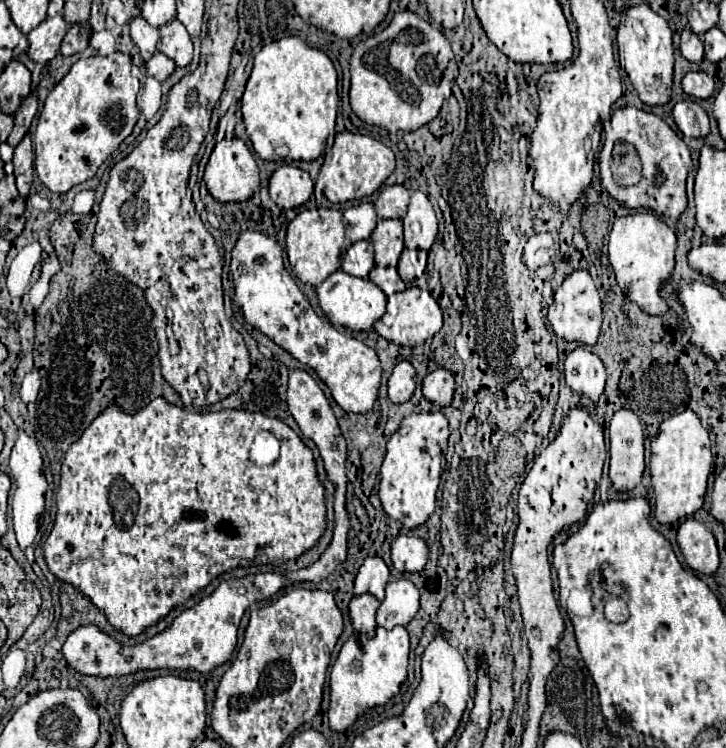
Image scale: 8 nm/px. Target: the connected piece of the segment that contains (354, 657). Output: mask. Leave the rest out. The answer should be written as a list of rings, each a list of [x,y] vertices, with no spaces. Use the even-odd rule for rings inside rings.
[[[404,626],[392,630],[378,628],[376,636],[370,640],[364,634],[352,634],[332,670],[330,670],[330,728],[332,732],[344,732],[350,728],[360,714],[374,706],[386,704],[400,692],[400,686],[408,678],[408,654],[410,654],[410,636]]]

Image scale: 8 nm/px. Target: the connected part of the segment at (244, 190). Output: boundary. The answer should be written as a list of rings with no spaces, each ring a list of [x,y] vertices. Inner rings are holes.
[[[240,138],[222,140],[216,144],[216,148],[206,164],[204,182],[206,182],[206,188],[214,200],[218,200],[218,202],[244,202],[252,194],[258,192],[258,186],[260,186],[258,164],[256,164],[252,152],[248,150],[248,146]]]

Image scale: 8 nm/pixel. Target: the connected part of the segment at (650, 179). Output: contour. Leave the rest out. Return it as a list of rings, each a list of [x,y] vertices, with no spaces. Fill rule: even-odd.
[[[634,106],[620,108],[612,114],[612,130],[606,136],[602,154],[600,154],[600,170],[602,170],[602,186],[606,192],[624,208],[648,208],[654,210],[656,214],[668,216],[668,218],[678,218],[686,210],[686,176],[688,170],[692,168],[692,158],[688,146],[682,142],[682,138],[656,114],[638,110]],[[616,142],[628,142],[638,150],[638,156],[642,160],[642,180],[636,186],[622,188],[614,182],[612,172],[610,172],[610,162],[612,162],[612,148]]]

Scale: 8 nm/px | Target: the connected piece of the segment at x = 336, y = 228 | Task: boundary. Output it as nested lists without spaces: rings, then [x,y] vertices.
[[[334,208],[324,210],[302,210],[290,224],[286,234],[286,254],[290,266],[300,282],[318,288],[330,274],[340,270],[342,266],[342,250],[344,250],[344,220],[342,212]]]

